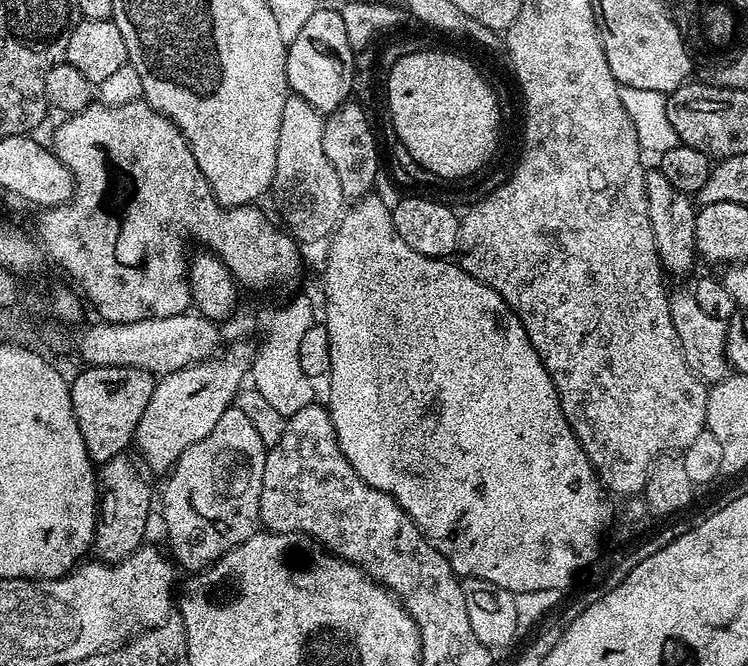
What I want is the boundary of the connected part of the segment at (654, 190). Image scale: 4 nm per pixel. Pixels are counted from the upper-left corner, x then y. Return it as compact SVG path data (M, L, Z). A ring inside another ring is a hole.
M659 170L645 171L644 181L646 182L646 214L650 214L650 230L654 230L654 246L660 259L660 267L665 273L673 272L676 276L684 276L695 264L698 264L697 205L689 193L678 190L678 186L671 185Z

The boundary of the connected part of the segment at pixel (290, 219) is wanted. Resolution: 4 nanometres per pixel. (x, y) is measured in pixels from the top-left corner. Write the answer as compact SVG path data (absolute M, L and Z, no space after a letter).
M290 94L286 98L286 106L282 106L282 126L278 130L278 150L276 151L276 169L272 179L270 196L276 199L276 208L280 211L283 227L287 229L293 240L301 245L316 244L327 241L336 231L336 225L346 208L342 194L342 182L338 182L338 173L326 158L326 150L322 150L322 130L324 121L321 113L310 106L301 96Z

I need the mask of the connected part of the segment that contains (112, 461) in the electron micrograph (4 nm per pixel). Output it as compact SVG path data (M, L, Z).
M121 454L110 458L96 468L96 491L98 493L98 519L96 532L92 535L91 551L96 552L95 559L106 564L116 564L126 559L131 552L145 543L145 523L147 515L154 509L152 488L140 477L135 459L127 460Z

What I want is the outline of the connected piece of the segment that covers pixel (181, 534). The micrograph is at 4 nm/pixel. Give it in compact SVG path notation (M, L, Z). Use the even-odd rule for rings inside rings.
M233 406L222 414L222 418L218 418L218 426L214 426L202 442L194 442L194 446L176 459L176 464L167 473L168 481L164 484L164 497L161 500L159 497L158 509L166 520L167 547L172 547L171 555L179 567L181 564L185 568L185 573L195 574L210 567L215 560L221 560L230 550L246 542L246 538L261 531L260 499L267 453L268 448L258 430L254 430L250 418Z

